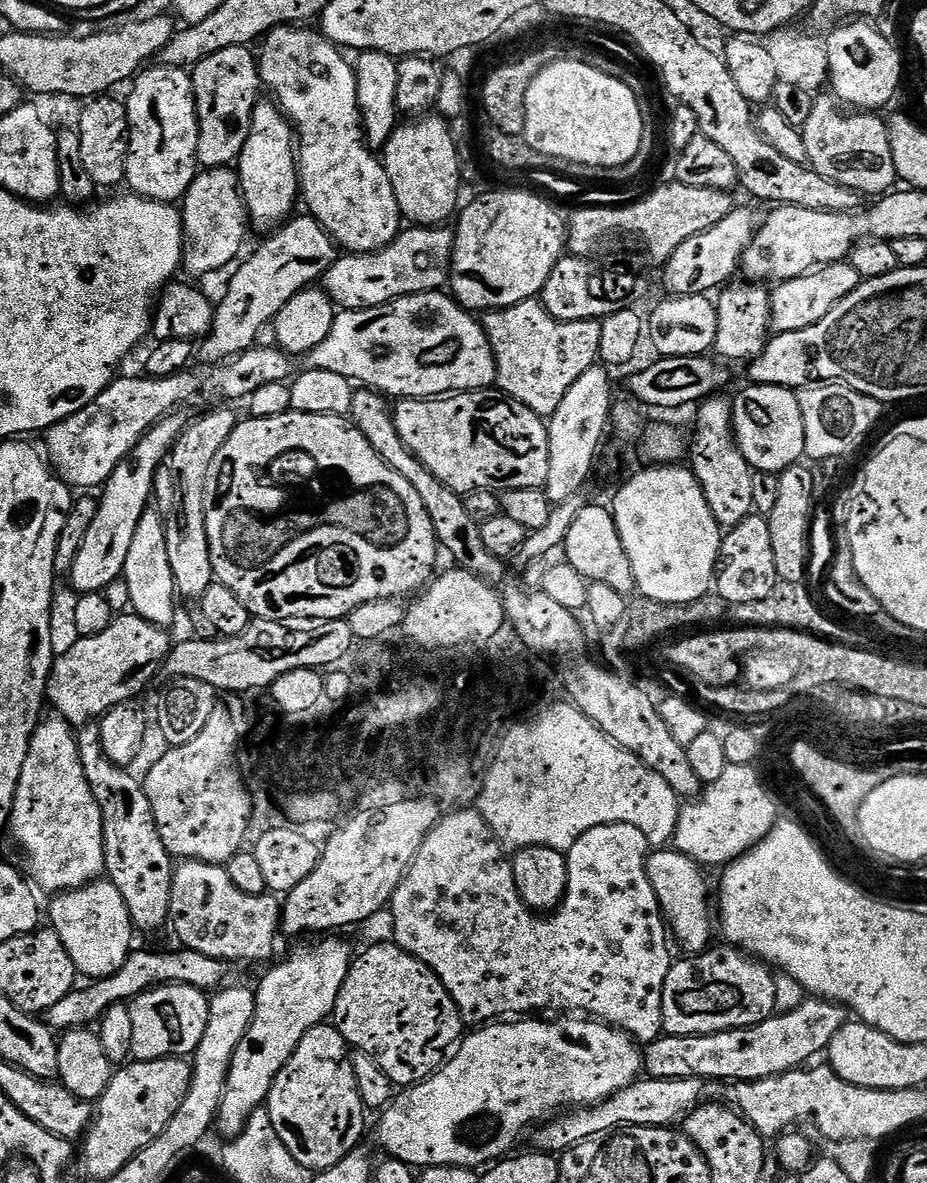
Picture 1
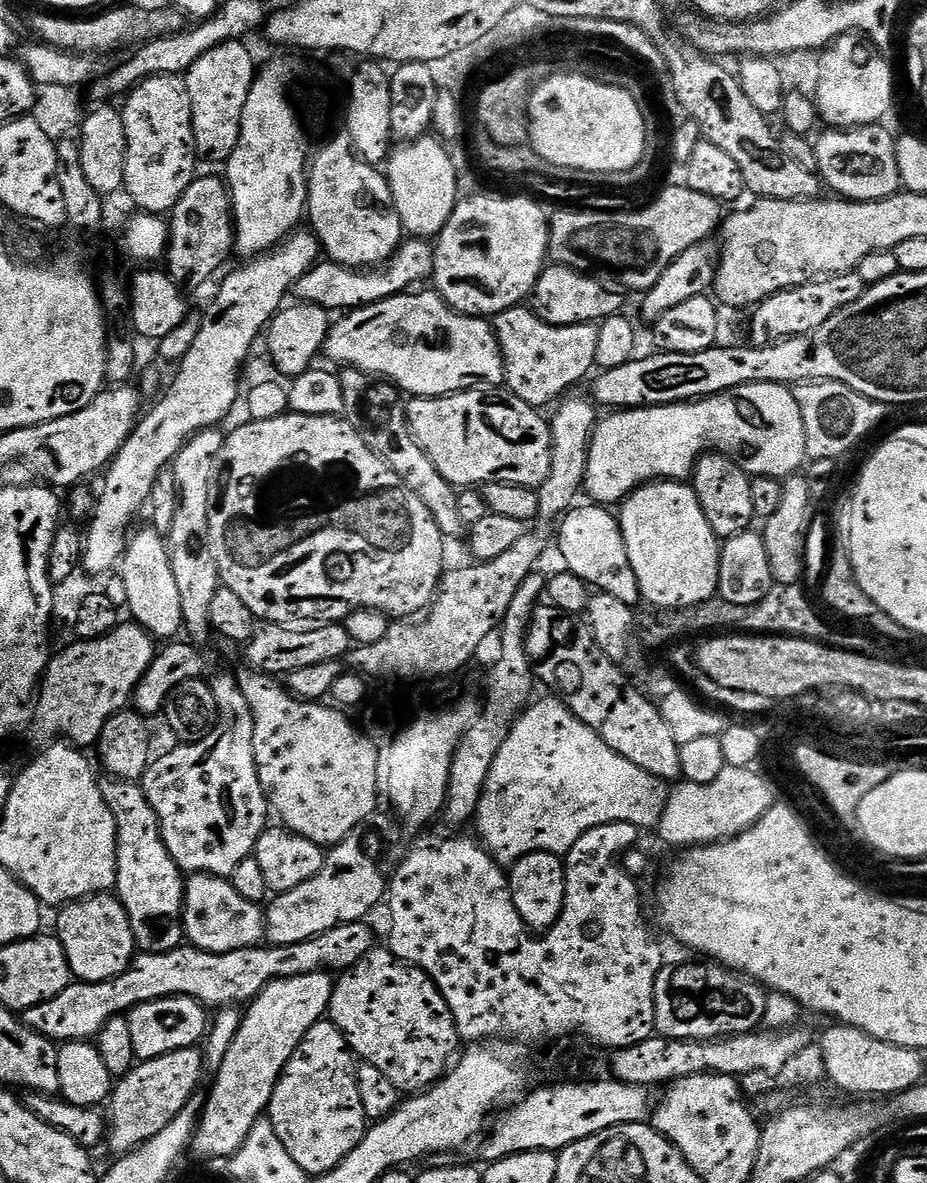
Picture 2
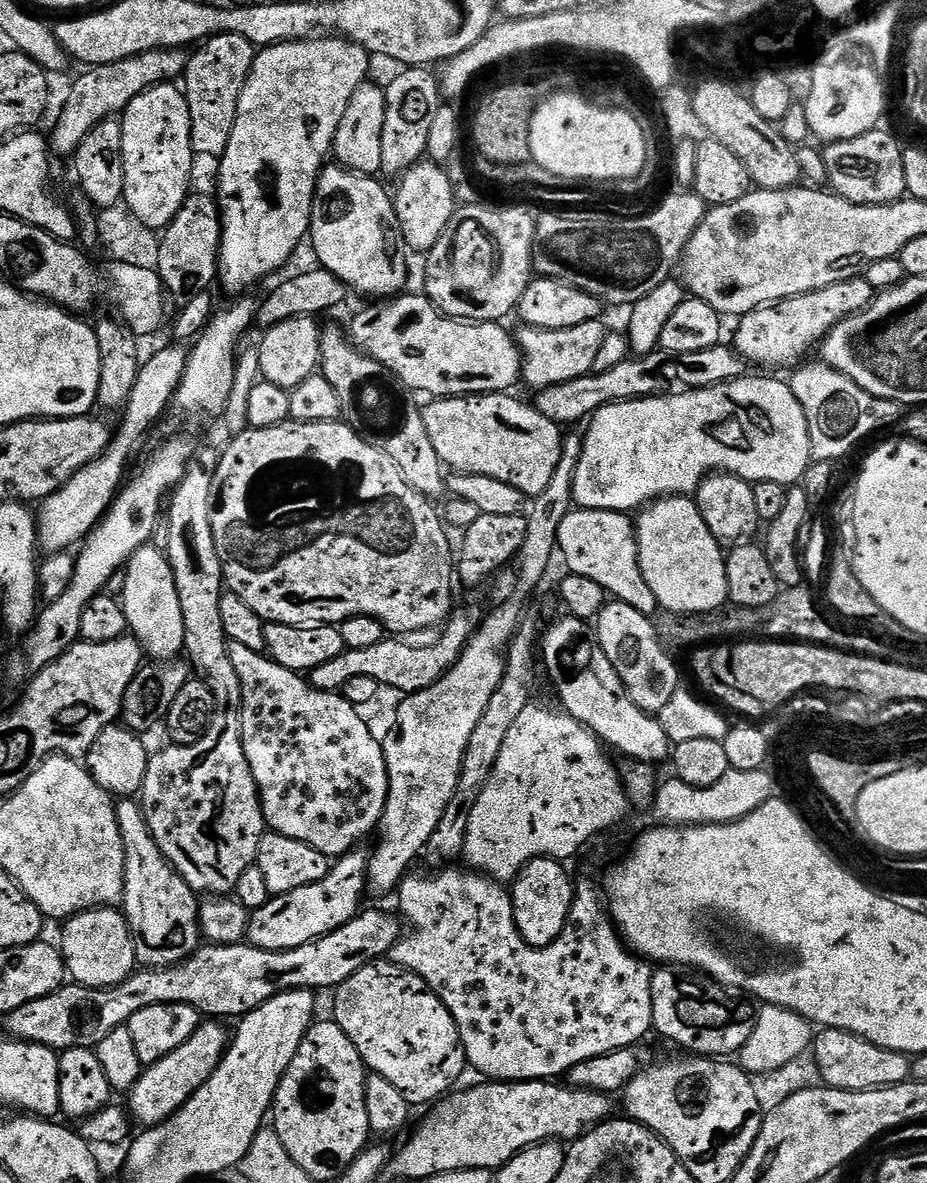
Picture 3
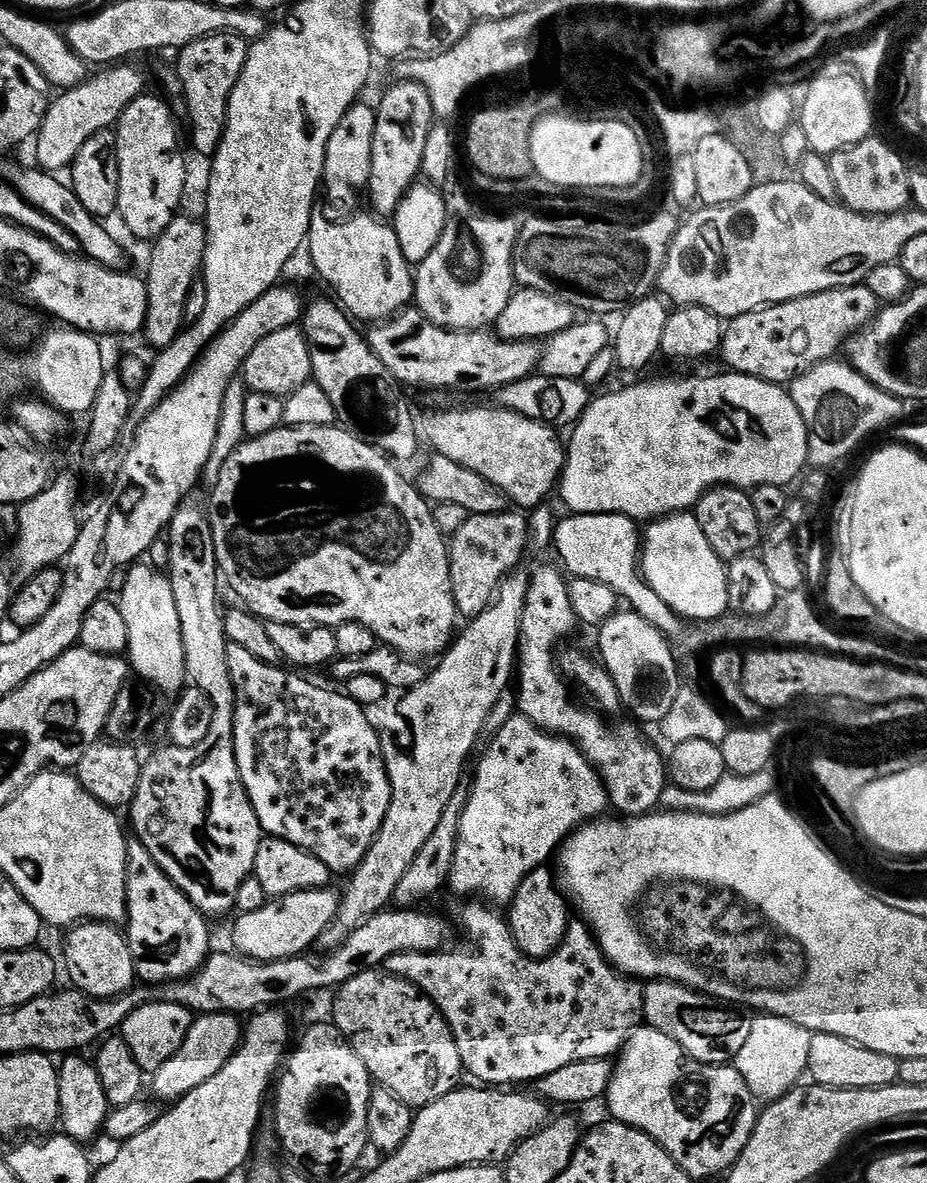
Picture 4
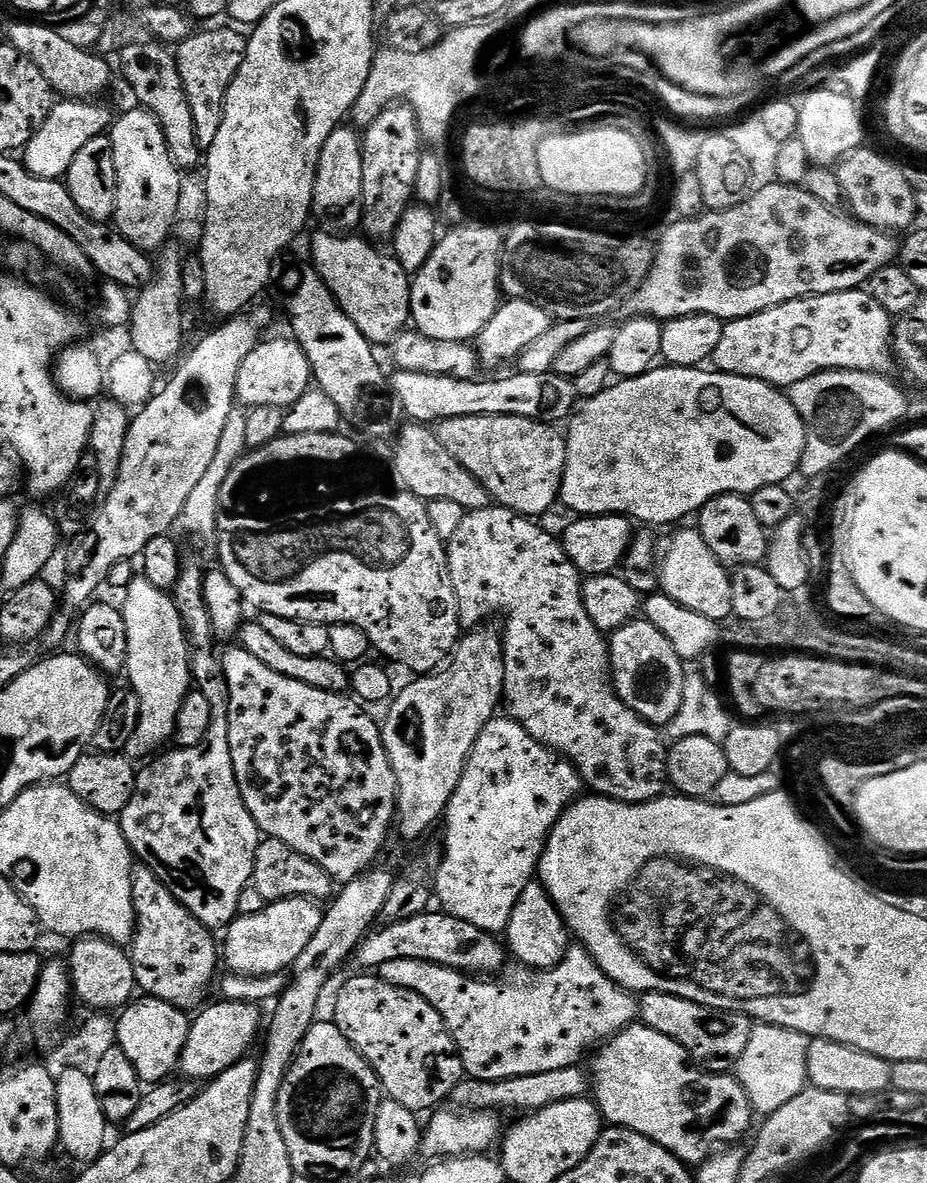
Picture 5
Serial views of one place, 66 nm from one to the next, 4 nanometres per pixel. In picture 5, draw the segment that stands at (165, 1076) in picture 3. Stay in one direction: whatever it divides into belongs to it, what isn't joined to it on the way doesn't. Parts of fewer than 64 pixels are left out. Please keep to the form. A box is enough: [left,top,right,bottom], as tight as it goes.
[178,1001,262,1082]

